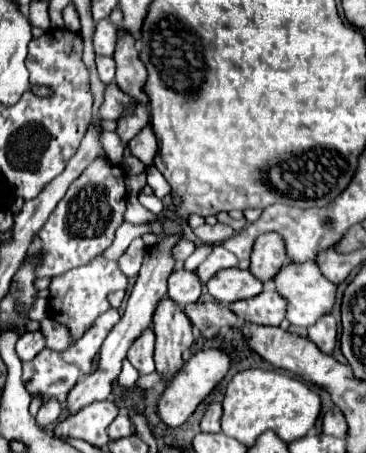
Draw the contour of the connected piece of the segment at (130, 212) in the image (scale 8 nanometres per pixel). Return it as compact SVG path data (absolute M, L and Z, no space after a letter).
M131 197L131 199L129 199L129 205L127 205L127 211L125 211L125 221L131 221L131 223L139 225L139 223L145 223L145 221L155 221L155 215L149 213L149 211L137 201L137 197Z

